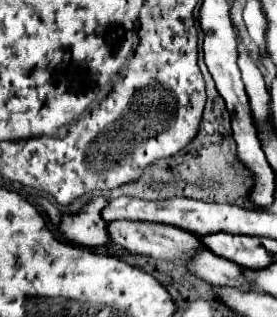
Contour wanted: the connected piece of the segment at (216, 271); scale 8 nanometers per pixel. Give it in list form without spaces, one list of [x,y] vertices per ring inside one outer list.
[[[202,249],[202,253],[194,253],[194,257],[190,261],[184,261],[186,269],[200,277],[202,281],[210,283],[210,285],[224,285],[224,287],[248,287],[244,275],[242,275],[242,267],[222,259],[214,253],[210,253],[208,249]]]

